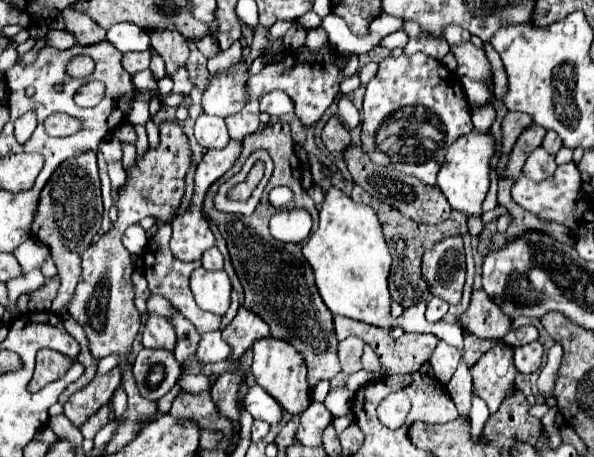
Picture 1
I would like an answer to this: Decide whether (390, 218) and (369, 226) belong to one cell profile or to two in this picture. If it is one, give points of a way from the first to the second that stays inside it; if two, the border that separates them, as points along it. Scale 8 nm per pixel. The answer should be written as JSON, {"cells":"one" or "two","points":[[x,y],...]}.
{"cells":"two","points":[[350,195],[355,202],[371,206],[380,220],[383,236],[392,256],[392,266],[388,277],[388,287],[392,301]]}

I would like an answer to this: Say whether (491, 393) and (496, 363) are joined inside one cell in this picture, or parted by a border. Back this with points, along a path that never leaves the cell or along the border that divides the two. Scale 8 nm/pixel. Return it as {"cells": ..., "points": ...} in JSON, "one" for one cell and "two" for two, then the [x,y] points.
{"cells":"one","points":[[484,377]]}

